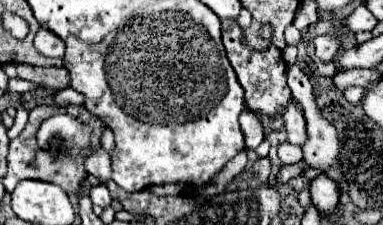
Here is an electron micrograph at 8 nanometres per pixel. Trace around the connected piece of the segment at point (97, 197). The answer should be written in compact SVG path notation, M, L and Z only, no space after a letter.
M99 184L99 186L91 186L91 190L89 190L89 198L91 198L93 204L99 204L101 208L105 208L105 206L111 204L109 190L107 190L103 184Z

